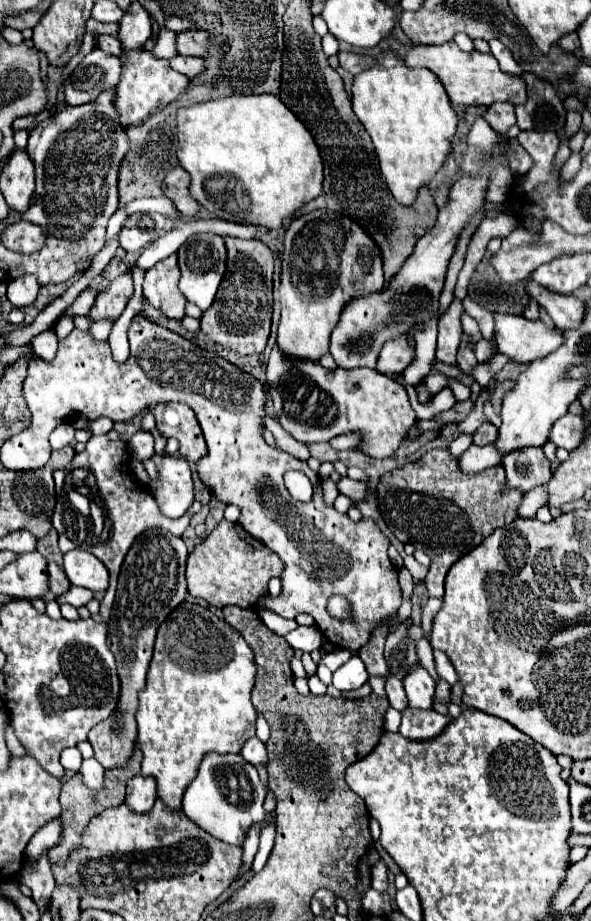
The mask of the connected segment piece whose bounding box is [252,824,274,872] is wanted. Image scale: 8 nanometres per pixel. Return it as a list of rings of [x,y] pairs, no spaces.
[[[274,824],[262,828],[262,832],[260,832],[260,848],[252,862],[252,872],[260,872],[264,868],[264,864],[272,852],[272,846],[274,846]]]

